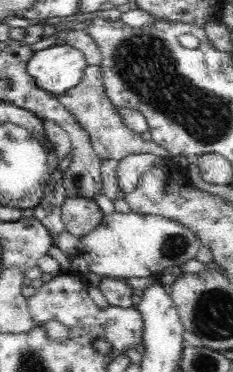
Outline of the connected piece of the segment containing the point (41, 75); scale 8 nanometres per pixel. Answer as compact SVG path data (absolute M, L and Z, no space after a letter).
M65 43L36 51L29 58L26 71L35 79L37 87L59 96L81 83L87 66L81 51Z

